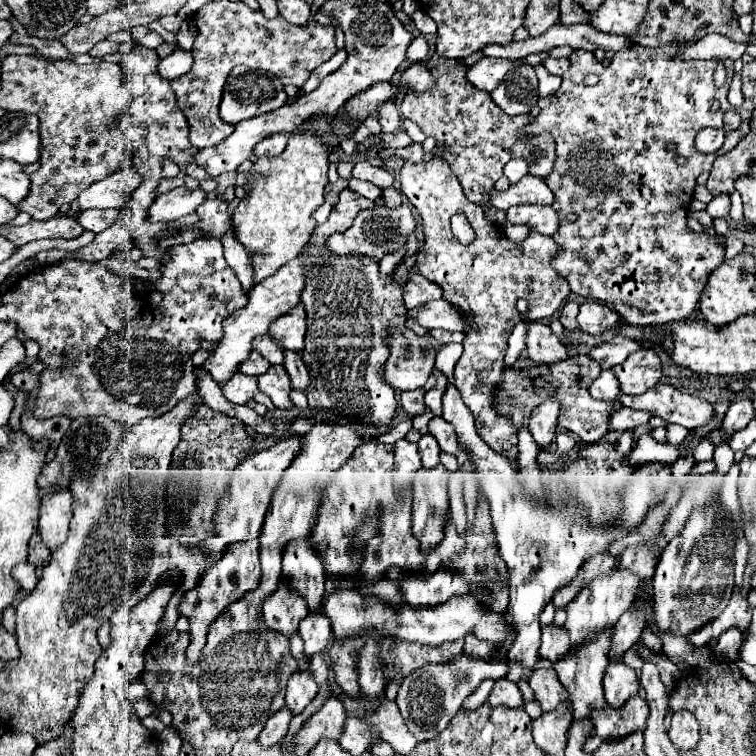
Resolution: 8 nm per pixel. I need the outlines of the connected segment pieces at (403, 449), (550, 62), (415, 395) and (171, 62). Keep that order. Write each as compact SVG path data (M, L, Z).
M401 438L401 442L395 444L395 462L401 468L409 468L409 470L419 470L421 468L421 456L419 456L419 448L413 442L407 442L405 438Z
M547 58L547 60L543 62L543 66L547 68L549 74L561 76L561 74L569 68L569 58Z
M429 376L429 380L425 386L417 388L413 391L404 391L401 394L401 406L410 415L418 416L422 414L425 409L424 395L428 390L431 390L437 384L437 379Z
M175 50L171 56L163 58L159 62L159 74L165 78L165 80L175 80L183 74L187 74L193 66L193 56L189 50Z

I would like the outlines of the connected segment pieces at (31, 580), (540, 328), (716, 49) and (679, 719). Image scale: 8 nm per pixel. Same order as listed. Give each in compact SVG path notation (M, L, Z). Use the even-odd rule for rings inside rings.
M21 562L13 568L13 578L21 584L23 590L33 590L37 584L37 576L35 576L35 566L29 562Z
M531 322L527 326L525 344L527 344L529 358L537 364L553 364L553 362L561 362L567 358L565 346L545 324Z
M707 34L705 38L701 38L699 42L681 48L681 56L687 58L731 58L731 60L739 60L741 54L745 52L747 44L739 44L729 40L727 36L721 34Z
M685 710L677 714L673 712L673 720L667 734L679 752L687 752L699 742L699 724L691 712L685 712Z

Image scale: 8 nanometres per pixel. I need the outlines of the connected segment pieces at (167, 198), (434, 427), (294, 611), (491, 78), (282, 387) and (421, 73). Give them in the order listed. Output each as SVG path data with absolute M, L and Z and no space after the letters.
M179 186L167 194L157 196L157 200L149 206L149 222L171 222L185 214L191 214L205 202L207 194L203 188L189 190L185 186Z
M433 418L429 422L429 434L433 434L437 438L437 442L439 442L439 446L441 446L443 452L453 454L459 460L461 466L465 464L467 452L459 450L459 446L457 446L457 434L455 434L455 430L453 430L453 426L449 422L445 422L443 418Z
M285 580L279 582L279 588L273 596L269 596L263 604L263 620L269 630L281 632L283 636L291 636L299 632L299 622L307 616L305 600L293 590L289 590L289 584Z
M481 58L473 66L467 68L467 80L477 88L491 92L499 82L505 78L509 70L515 70L517 60L503 60L503 58Z
M271 366L265 374L257 376L257 380L259 380L259 390L265 392L277 408L287 410L293 406L293 402L289 398L291 382L289 382L289 376L285 374L283 366Z
M423 62L405 70L405 74L401 78L401 88L411 88L415 92L425 92L431 86L433 86L433 78L431 78L431 72L425 68Z

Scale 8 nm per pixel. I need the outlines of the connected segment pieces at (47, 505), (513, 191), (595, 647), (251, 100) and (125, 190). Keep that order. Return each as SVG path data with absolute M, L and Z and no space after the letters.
M67 488L53 496L43 496L39 514L39 534L49 550L57 550L67 538L73 496Z
M523 176L517 184L509 186L505 192L493 192L489 194L489 206L497 210L507 210L509 206L521 204L521 202L531 202L531 204L551 204L553 202L553 192L545 184L545 180L537 176Z
M611 628L599 636L601 638L597 638L595 642L589 642L589 646L587 644L581 646L577 650L577 654L573 654L573 658L563 658L561 662L555 662L555 666L553 666L561 684L569 692L569 702L573 706L573 718L591 718L591 710L597 710L597 708L601 710L601 706L605 706L603 674L605 674L605 668L609 664L607 650L609 650Z
M237 66L235 70L231 70L227 82L225 82L225 90L223 90L223 100L219 106L219 116L229 122L229 124L237 124L245 118L253 118L257 114L265 114L265 112L273 112L281 106L285 106L287 102L287 94L283 90L283 84L277 76L273 74L259 74L259 72L249 72L245 74L245 66Z
M123 168L117 170L115 174L91 184L83 194L77 198L77 206L81 210L87 208L123 208L127 202L127 196L141 184L141 176L131 170Z

